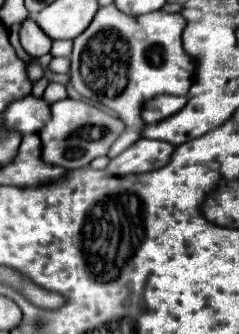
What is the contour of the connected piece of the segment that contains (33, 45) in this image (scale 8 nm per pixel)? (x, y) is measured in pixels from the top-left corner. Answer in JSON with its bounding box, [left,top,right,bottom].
[20,17,52,59]

